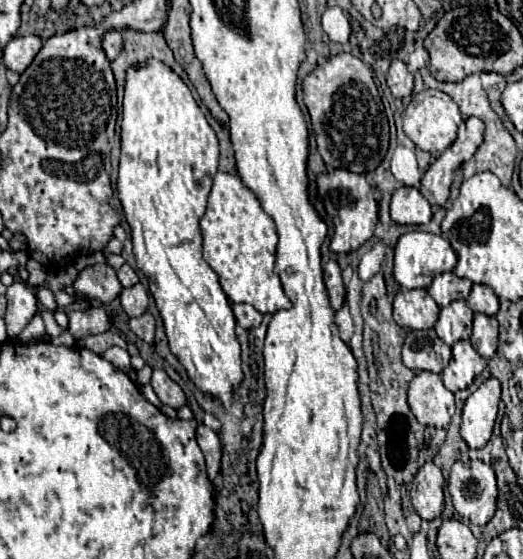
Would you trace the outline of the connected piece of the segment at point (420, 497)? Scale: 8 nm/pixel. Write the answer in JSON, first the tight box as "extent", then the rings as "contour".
{"extent":[411,463,445,521],"contour":[[[433,463],[421,465],[411,483],[411,503],[421,519],[431,521],[443,511],[443,487],[445,479],[439,467]]]}

